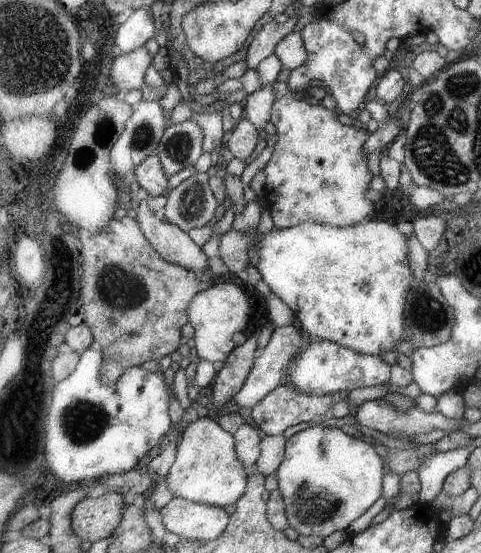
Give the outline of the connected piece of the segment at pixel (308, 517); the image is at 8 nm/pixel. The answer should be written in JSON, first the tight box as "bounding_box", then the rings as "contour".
{"bounding_box":[277,425,387,537],"contour":[[[311,425],[309,429],[293,435],[287,441],[287,457],[283,465],[277,471],[279,477],[279,489],[285,495],[287,503],[287,515],[293,529],[301,533],[301,537],[327,537],[331,533],[345,533],[347,527],[359,519],[379,497],[385,493],[385,475],[387,469],[383,469],[385,457],[381,457],[373,443],[369,439],[357,441],[355,437],[349,437],[349,433],[343,429],[331,429],[323,425]]]}

